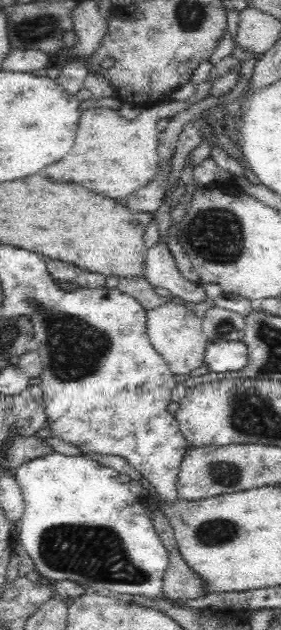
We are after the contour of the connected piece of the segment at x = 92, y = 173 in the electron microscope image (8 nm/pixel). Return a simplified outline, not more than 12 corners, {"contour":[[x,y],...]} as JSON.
{"contour":[[200,101],[143,108],[135,120],[90,106],[54,183],[123,201],[157,172],[157,122]]}

